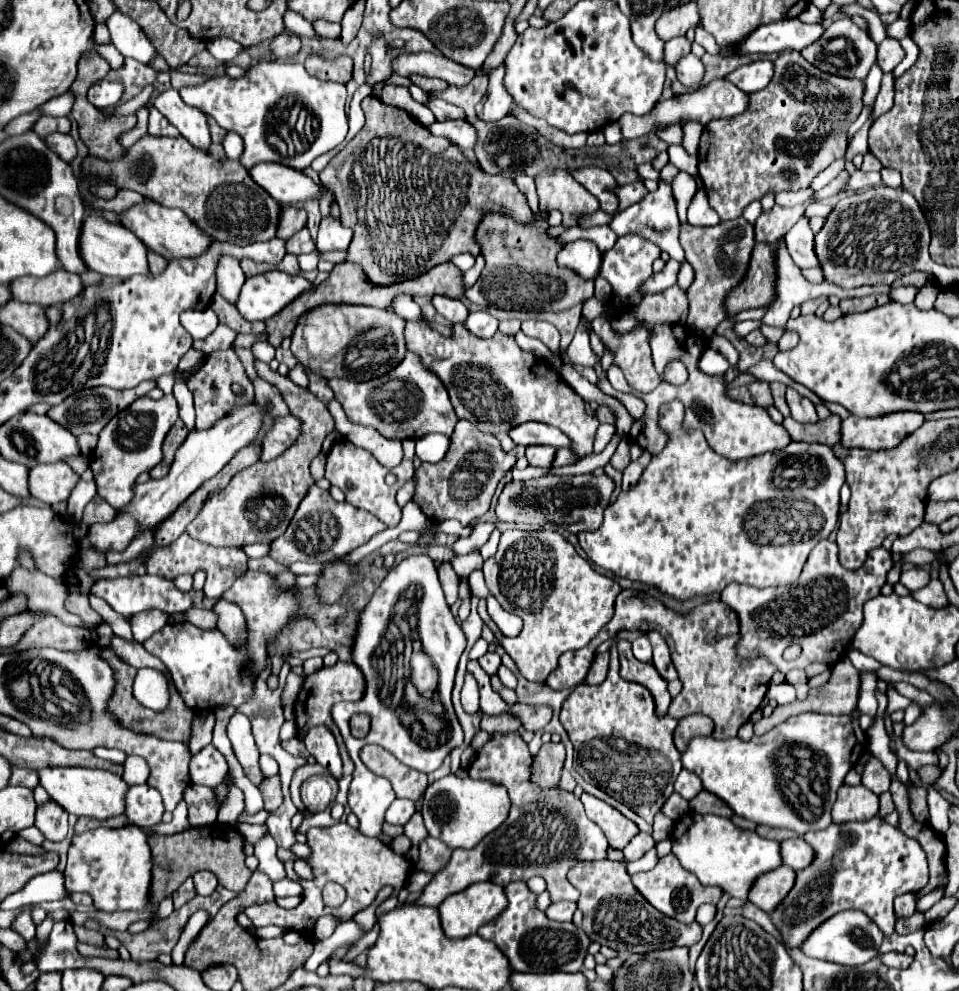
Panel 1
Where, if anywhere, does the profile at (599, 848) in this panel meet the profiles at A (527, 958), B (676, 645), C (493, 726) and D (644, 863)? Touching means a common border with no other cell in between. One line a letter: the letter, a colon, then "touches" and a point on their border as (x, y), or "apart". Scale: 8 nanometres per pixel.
A: touches (514, 881)
B: apart
C: touches (506, 732)
D: apart

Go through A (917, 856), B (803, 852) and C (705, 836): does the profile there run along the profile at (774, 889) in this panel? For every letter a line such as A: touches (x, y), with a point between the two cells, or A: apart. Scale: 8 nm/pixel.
A: touches (787, 894)
B: touches (789, 867)
C: touches (757, 878)

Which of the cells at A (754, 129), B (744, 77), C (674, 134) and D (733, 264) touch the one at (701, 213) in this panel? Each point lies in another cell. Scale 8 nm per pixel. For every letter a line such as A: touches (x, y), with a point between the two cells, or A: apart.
A: touches (710, 204)
B: apart
C: apart
D: touches (701, 225)

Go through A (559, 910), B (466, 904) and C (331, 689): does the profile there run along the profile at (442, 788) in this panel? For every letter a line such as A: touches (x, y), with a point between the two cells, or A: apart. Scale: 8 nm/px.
A: apart
B: apart
C: apart

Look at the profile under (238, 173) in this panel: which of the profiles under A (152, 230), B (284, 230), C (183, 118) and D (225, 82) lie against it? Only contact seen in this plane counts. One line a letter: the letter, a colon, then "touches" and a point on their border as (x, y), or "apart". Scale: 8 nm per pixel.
A: touches (187, 216)
B: touches (278, 221)
C: touches (192, 144)
D: touches (243, 165)

